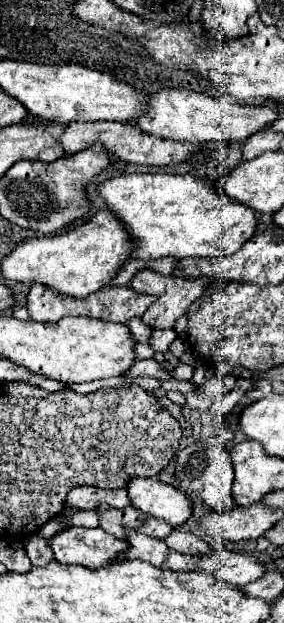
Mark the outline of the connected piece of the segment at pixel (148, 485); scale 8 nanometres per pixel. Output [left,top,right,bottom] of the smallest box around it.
[126,477,192,527]

